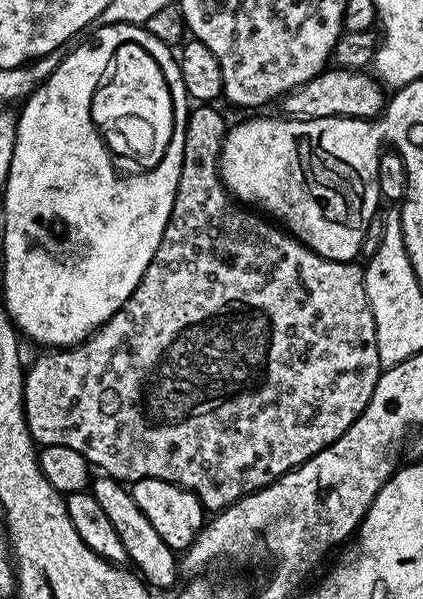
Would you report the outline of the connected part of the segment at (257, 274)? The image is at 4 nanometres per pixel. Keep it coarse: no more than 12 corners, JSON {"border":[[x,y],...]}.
{"border":[[188,114],[130,299],[24,375],[37,446],[208,511],[382,372],[365,270]]}

